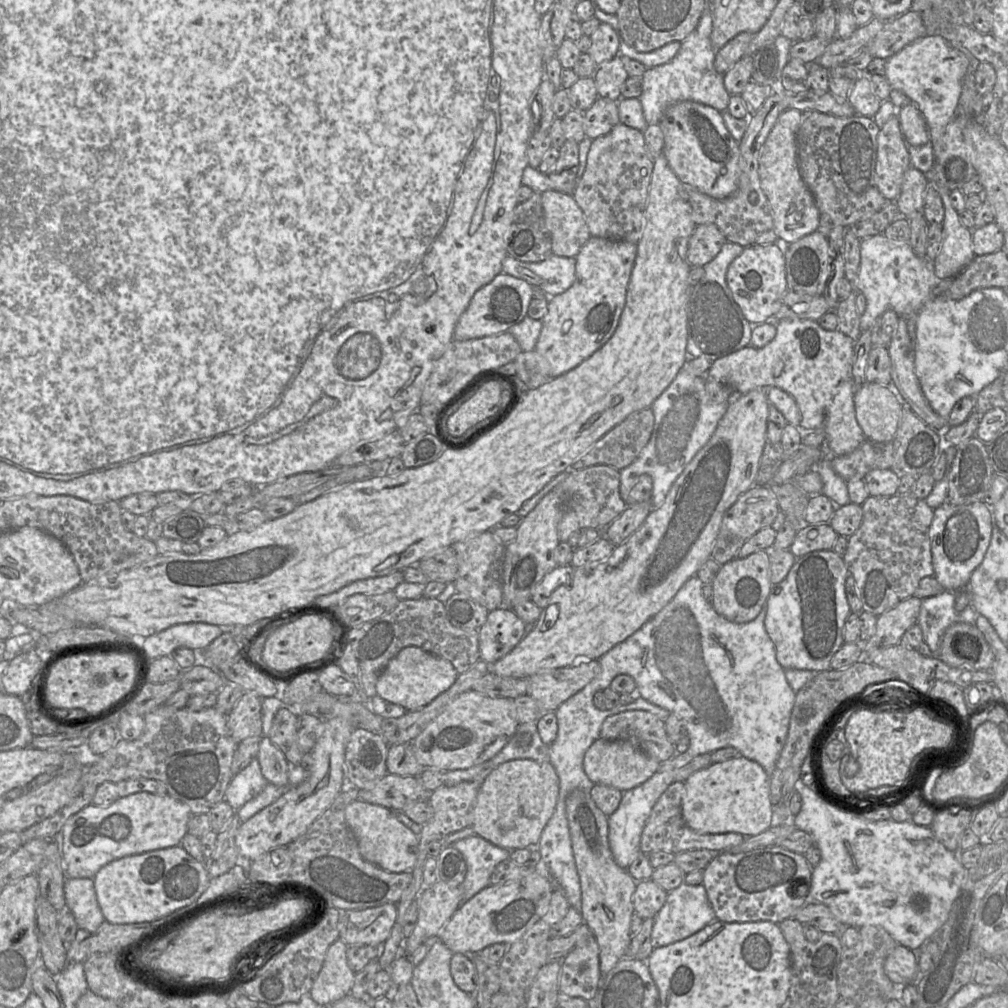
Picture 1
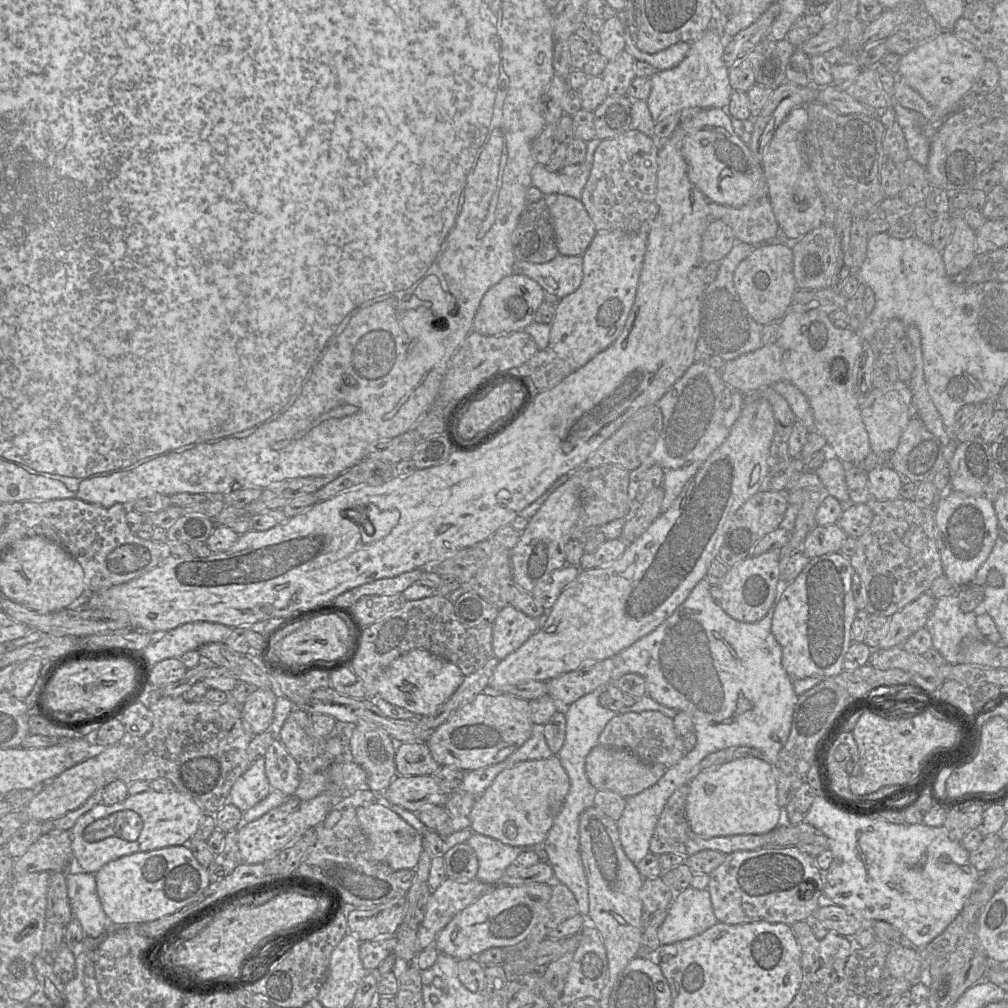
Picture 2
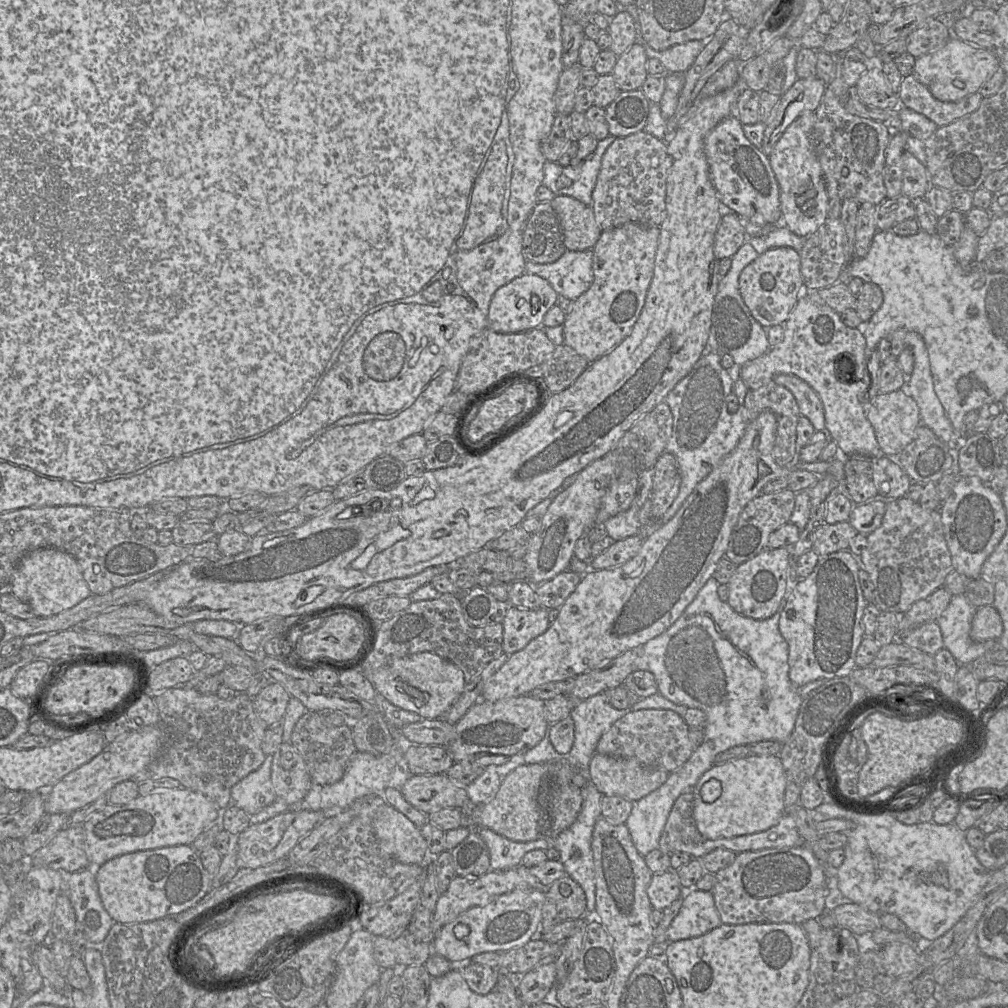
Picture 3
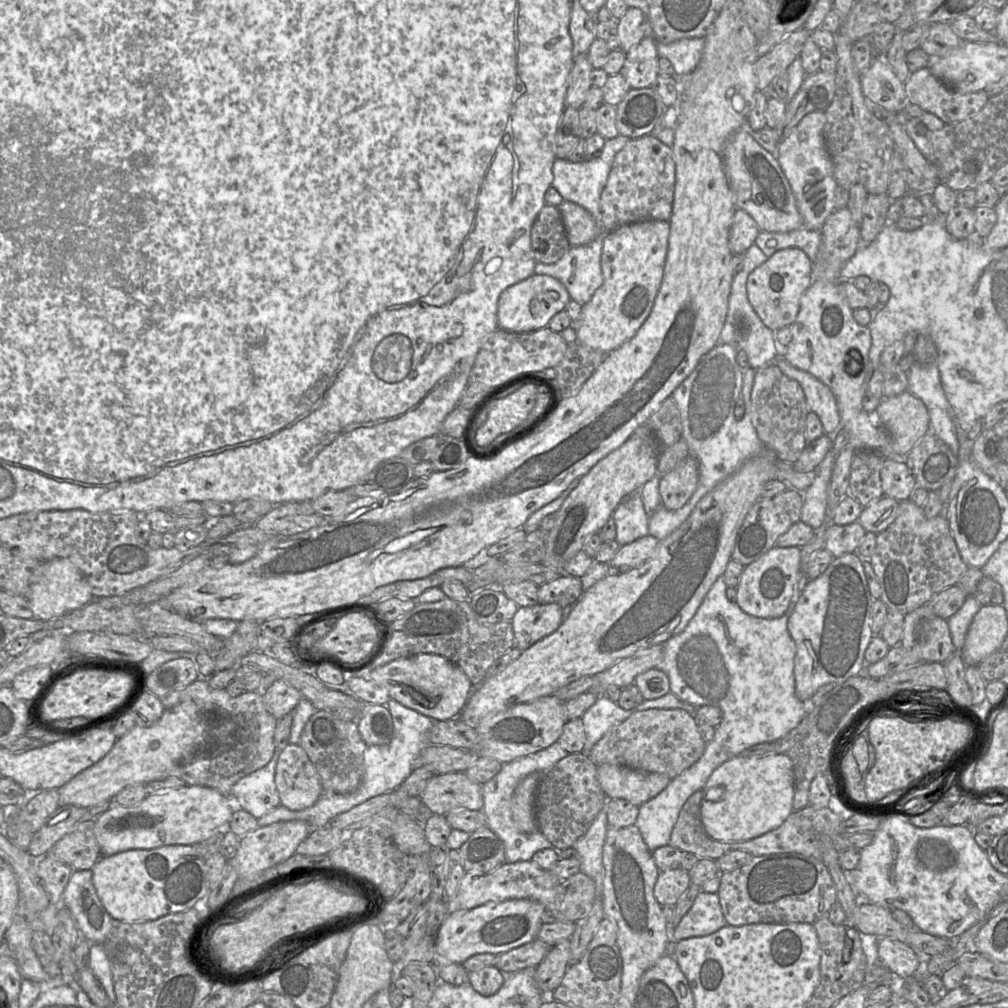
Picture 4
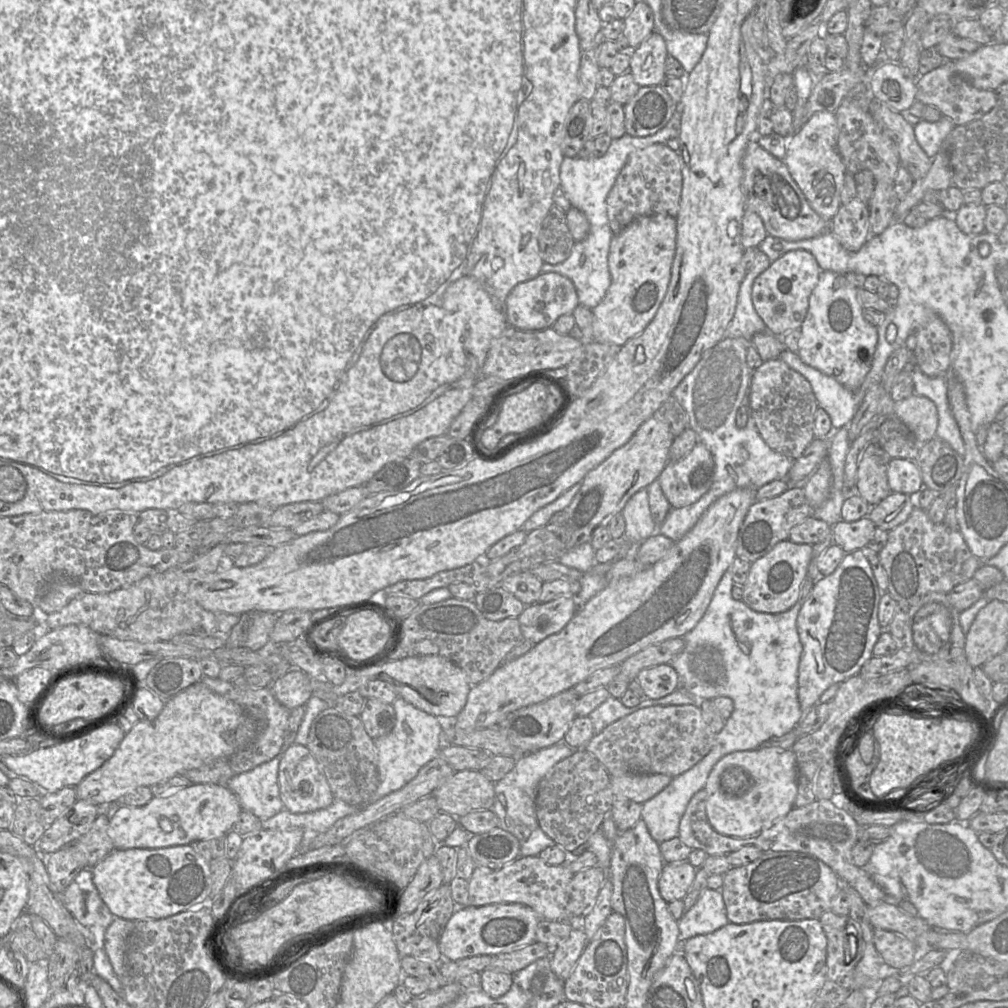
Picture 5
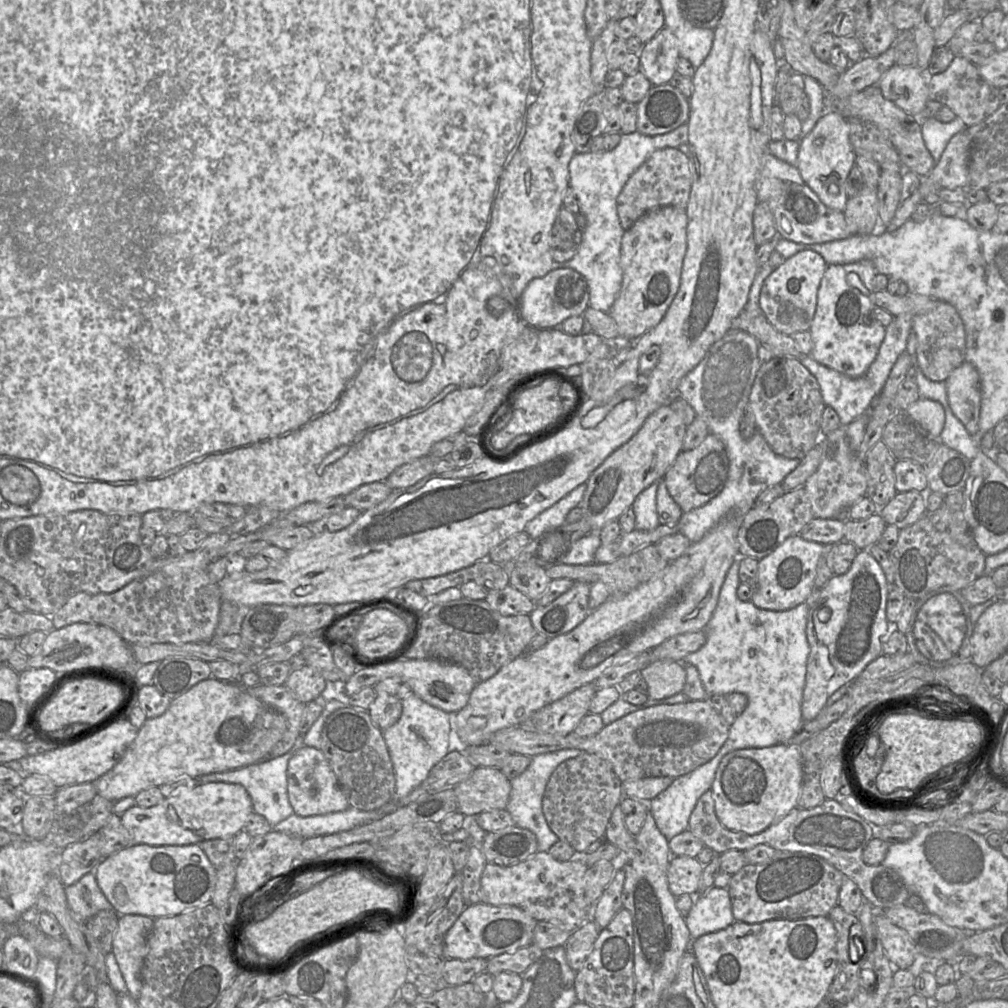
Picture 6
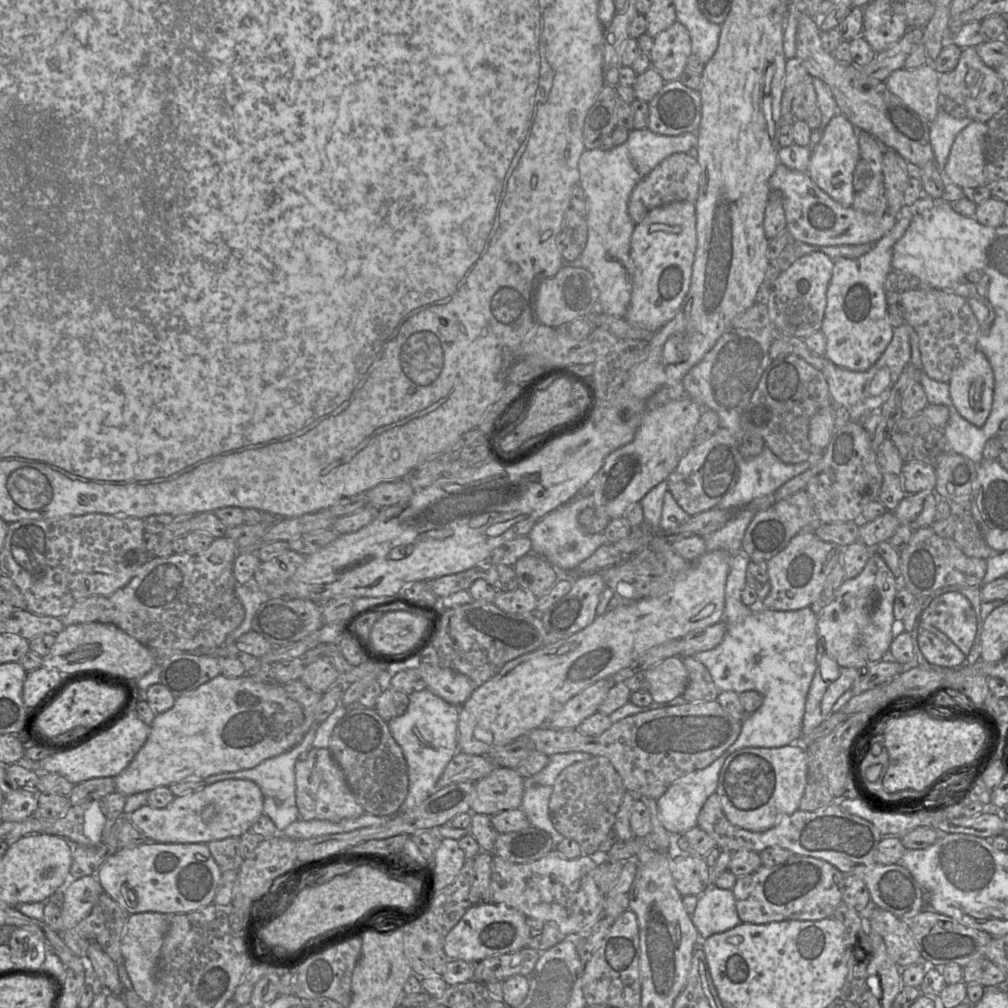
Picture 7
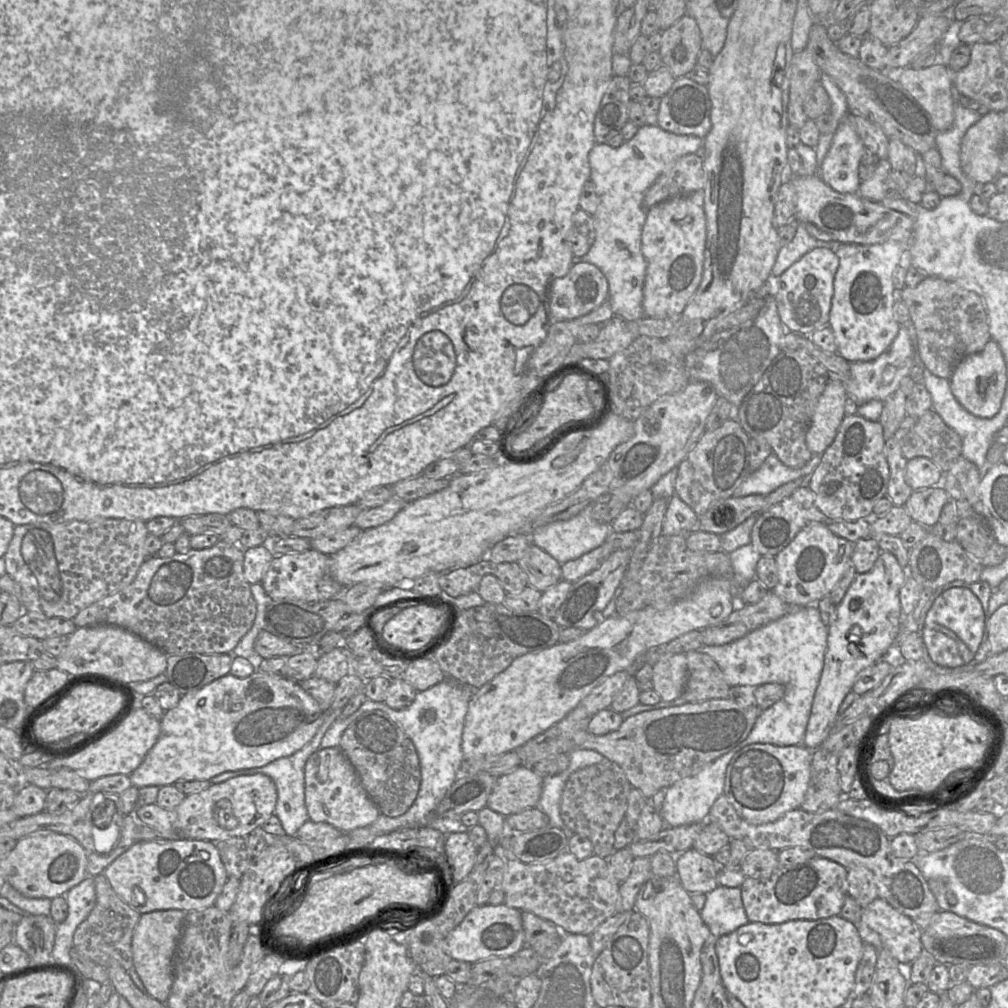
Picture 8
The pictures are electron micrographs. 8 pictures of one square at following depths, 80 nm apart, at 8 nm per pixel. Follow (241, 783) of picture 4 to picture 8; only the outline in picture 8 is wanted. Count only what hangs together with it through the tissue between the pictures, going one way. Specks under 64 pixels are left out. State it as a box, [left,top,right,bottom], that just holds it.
[209,711,341,836]

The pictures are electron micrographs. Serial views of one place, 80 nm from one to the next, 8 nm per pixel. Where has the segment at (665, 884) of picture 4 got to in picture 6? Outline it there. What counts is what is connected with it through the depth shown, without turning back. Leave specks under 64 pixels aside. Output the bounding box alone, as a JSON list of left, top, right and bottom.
[667,856,704,897]

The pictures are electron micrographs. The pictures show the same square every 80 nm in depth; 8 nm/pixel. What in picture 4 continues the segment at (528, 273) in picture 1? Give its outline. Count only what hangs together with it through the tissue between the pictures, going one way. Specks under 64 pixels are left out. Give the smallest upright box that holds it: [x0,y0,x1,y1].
[534,234,603,305]

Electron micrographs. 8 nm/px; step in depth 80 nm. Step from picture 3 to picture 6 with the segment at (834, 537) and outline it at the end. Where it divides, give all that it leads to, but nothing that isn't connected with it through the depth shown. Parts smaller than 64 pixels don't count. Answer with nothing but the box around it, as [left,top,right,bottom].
[844,514,887,550]

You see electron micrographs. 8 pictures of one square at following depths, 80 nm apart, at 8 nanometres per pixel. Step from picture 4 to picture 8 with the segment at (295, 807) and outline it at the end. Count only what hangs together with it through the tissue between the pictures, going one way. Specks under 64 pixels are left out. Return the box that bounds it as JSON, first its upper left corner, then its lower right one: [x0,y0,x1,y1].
[304,747,379,832]

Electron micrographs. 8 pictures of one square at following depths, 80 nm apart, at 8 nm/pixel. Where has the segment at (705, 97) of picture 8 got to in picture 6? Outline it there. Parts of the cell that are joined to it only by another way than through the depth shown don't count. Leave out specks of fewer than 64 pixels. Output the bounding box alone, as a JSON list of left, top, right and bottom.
[637,83,690,135]

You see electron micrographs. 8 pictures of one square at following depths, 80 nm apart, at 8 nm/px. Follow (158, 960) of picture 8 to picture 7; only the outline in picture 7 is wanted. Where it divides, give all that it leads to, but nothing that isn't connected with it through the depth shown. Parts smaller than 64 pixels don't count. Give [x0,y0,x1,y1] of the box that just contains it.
[121,912,171,1003]

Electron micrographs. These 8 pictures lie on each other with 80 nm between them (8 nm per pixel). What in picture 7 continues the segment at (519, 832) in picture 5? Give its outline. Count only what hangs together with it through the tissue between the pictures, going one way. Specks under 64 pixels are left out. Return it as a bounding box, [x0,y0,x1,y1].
[520,752,592,846]

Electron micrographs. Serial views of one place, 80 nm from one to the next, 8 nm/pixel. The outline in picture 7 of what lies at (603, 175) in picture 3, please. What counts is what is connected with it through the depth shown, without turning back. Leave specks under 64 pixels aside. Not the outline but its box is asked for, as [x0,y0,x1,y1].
[628,153,700,224]

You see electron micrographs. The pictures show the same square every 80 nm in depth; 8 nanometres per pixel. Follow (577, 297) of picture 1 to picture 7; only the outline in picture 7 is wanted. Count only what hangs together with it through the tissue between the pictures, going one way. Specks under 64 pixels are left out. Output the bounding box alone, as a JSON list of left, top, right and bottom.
[624,201,696,332]

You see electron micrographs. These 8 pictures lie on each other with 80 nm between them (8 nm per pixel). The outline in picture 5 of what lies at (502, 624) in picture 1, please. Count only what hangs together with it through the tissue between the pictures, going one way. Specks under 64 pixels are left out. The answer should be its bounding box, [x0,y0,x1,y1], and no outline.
[517,597,578,645]

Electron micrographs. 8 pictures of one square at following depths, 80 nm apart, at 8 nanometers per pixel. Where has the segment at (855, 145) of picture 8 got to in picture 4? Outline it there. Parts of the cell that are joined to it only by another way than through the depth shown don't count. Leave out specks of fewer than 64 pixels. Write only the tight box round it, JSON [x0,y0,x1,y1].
[777,112,838,231]

